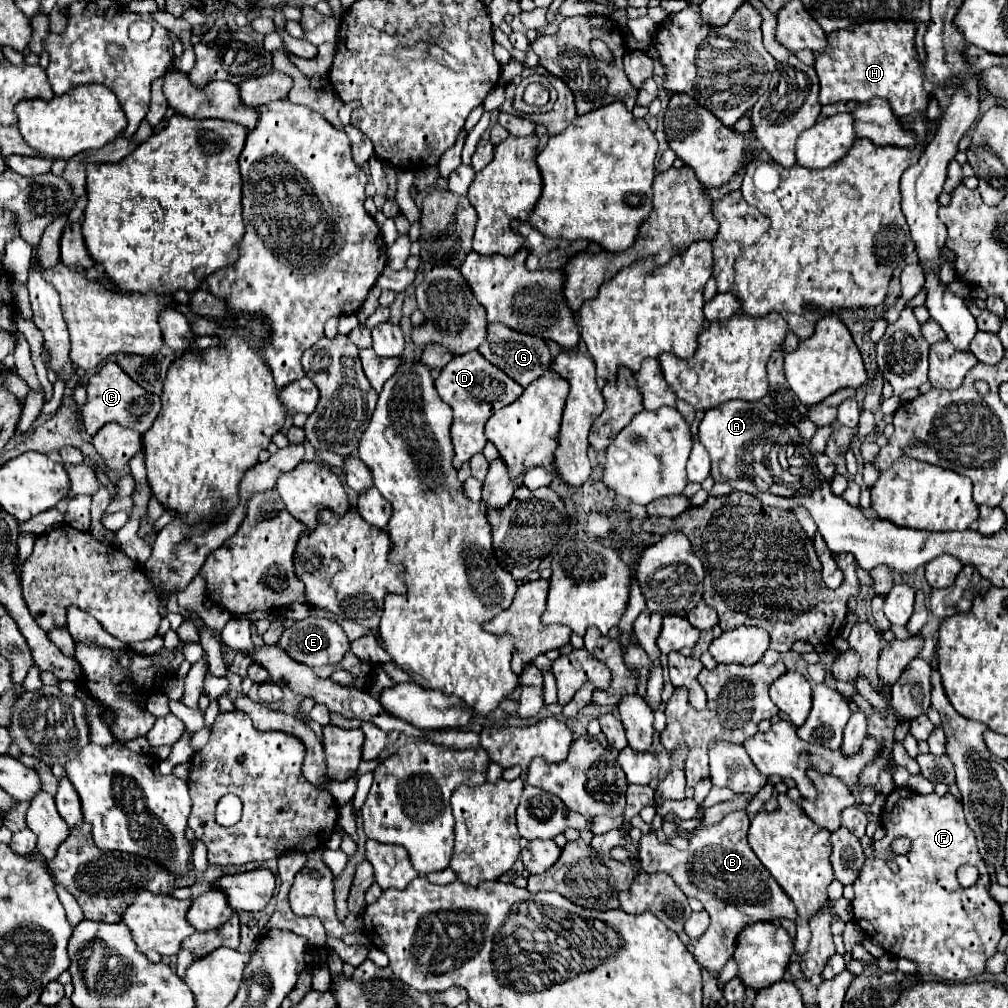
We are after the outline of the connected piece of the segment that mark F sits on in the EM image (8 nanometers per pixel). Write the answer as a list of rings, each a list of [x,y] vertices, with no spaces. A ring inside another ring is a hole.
[[[896,788],[886,796],[886,806],[882,812],[882,826],[884,826],[884,838],[874,842],[876,858],[866,860],[862,874],[854,882],[856,898],[852,900],[852,912],[856,924],[866,930],[866,934],[878,942],[886,952],[890,952],[894,958],[908,958],[916,962],[918,972],[922,974],[936,974],[948,982],[966,982],[968,978],[974,978],[982,974],[986,960],[996,952],[996,944],[1002,938],[1002,912],[998,902],[990,898],[986,892],[986,880],[988,868],[984,860],[978,854],[974,832],[970,832],[962,800],[954,794],[918,794],[910,788]],[[898,838],[910,838],[912,848],[906,854],[894,854],[892,844]],[[886,860],[894,860],[898,864],[898,872],[892,872],[886,866]],[[962,864],[976,866],[980,872],[980,878],[970,888],[960,886],[956,878],[956,870]]]

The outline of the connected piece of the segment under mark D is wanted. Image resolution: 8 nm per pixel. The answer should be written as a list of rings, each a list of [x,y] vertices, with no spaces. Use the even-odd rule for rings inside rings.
[[[472,350],[468,354],[454,356],[436,378],[436,390],[444,402],[448,402],[454,410],[454,422],[452,422],[452,444],[454,444],[454,468],[460,468],[464,462],[468,462],[474,454],[482,452],[486,446],[484,436],[484,424],[486,420],[500,408],[512,404],[524,388],[512,380],[508,374],[504,374],[500,368],[490,364],[480,352]]]

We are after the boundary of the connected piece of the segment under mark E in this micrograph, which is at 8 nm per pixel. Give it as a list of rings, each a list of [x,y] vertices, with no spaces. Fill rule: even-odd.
[[[304,618],[294,622],[280,638],[290,658],[306,666],[336,664],[350,650],[344,630],[326,618]]]

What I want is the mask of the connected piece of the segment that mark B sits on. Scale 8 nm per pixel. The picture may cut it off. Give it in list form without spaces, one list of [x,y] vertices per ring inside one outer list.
[[[732,812],[718,824],[706,826],[692,836],[690,846],[684,852],[676,850],[668,842],[660,842],[654,832],[644,834],[638,846],[638,860],[644,872],[668,872],[678,888],[682,888],[686,896],[698,898],[710,914],[708,930],[700,938],[690,940],[686,948],[704,970],[714,974],[718,974],[732,957],[736,936],[746,924],[756,920],[774,922],[780,918],[796,922],[794,902],[770,876],[746,842],[748,824],[750,820],[746,812]]]

